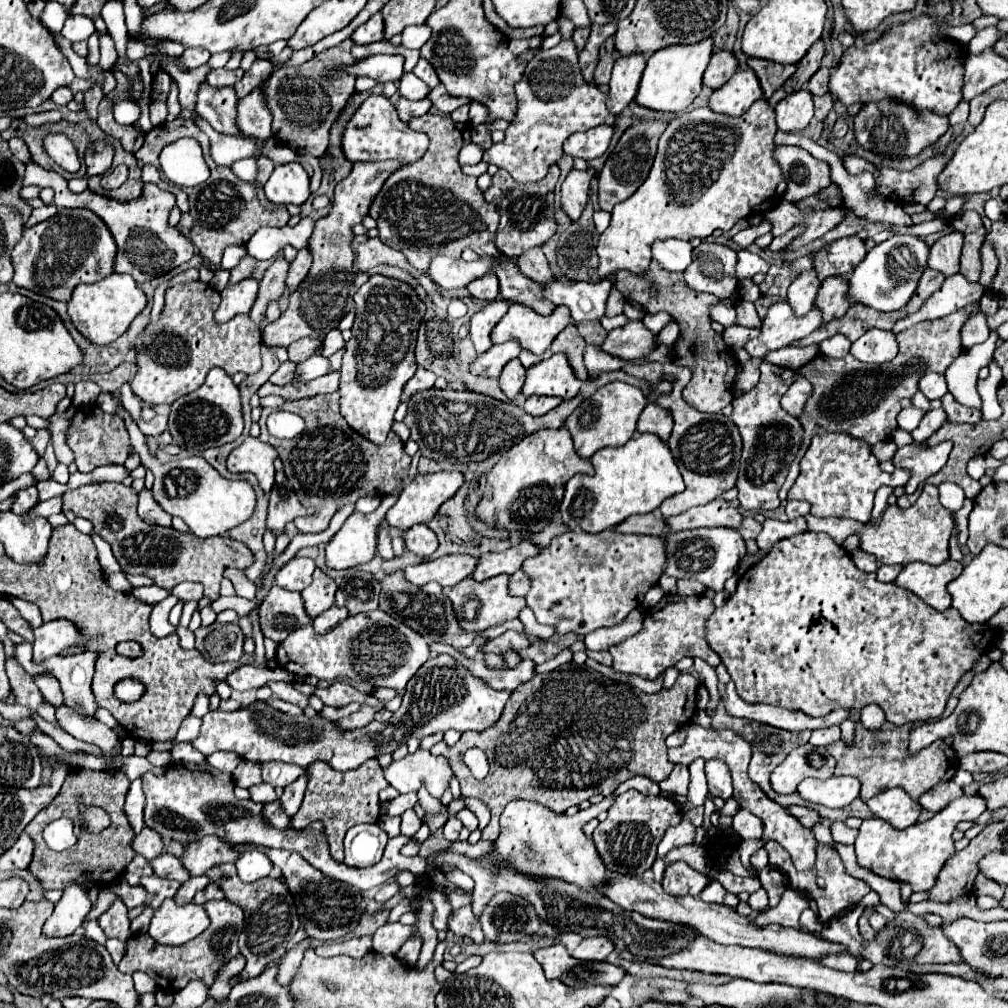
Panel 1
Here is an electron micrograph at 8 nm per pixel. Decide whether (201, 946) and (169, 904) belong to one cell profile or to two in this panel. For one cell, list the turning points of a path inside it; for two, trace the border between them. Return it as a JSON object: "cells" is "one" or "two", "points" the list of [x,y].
{"cells":"two","points":[[147,933],[152,936],[152,939],[164,945],[180,946],[195,939],[210,924],[203,904]]}

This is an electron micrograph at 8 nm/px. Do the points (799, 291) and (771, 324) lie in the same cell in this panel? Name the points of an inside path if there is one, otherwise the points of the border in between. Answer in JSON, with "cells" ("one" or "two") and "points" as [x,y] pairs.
{"cells":"two","points":[[787,300],[792,304],[795,314],[799,316],[805,315],[806,313],[808,313],[808,311],[811,311],[815,306]]}

